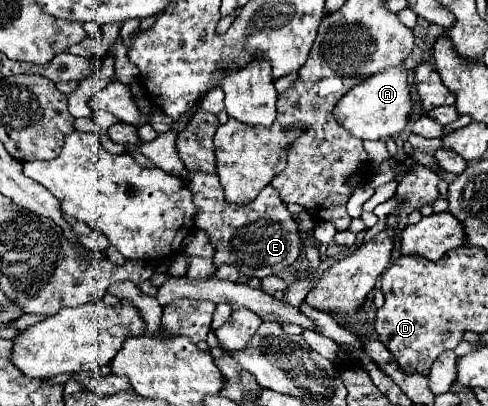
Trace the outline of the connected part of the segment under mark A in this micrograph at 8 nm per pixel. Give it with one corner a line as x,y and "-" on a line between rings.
398,66
398,68
388,68
384,72
378,72
366,78
364,82
356,84
348,94
344,94
338,100
334,108
334,116
336,122
344,126
344,130
354,138
382,140
382,138
396,136
404,130
410,110
412,104
410,104
410,90
406,82
406,68

